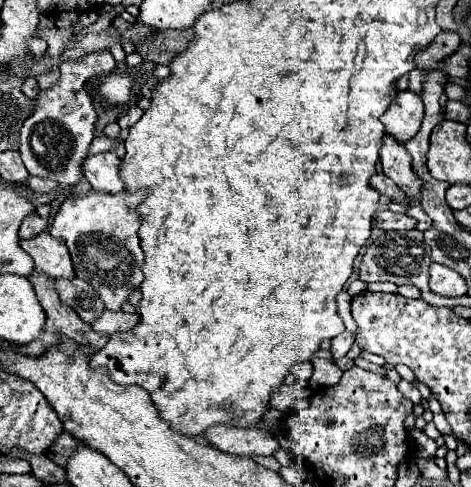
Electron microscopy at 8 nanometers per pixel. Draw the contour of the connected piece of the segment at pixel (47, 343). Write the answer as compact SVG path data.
M33 271L27 279L31 281L31 285L33 285L33 289L35 289L35 293L37 293L37 299L39 299L39 303L41 303L41 307L43 307L45 315L47 315L47 321L45 321L43 333L41 333L35 341L31 341L31 345L23 345L23 347L19 349L21 353L39 357L39 355L41 355L41 353L45 353L45 349L49 349L51 345L59 345L59 335L67 335L69 339L73 339L75 343L79 343L79 345L83 345L83 347L87 347L87 349L95 349L95 351L99 351L99 349L103 349L103 347L105 347L105 343L109 341L109 335L93 331L93 327L91 327L89 323L81 321L81 317L79 317L79 315L77 315L71 307L67 307L67 305L63 305L63 303L59 301L57 291L53 289L55 279L45 277L45 275L43 275L43 273L39 273L39 271Z

